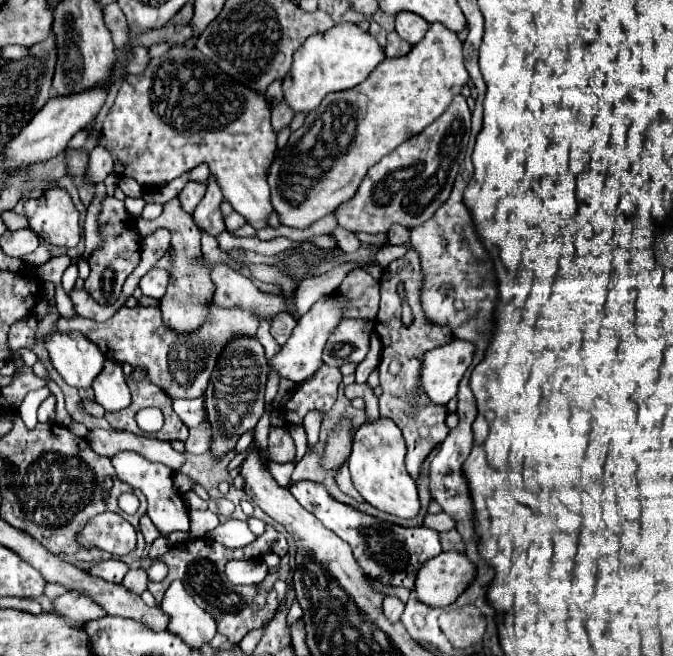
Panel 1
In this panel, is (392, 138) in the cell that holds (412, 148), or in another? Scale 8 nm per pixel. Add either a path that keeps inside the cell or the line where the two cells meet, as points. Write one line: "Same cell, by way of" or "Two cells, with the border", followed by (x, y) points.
Two cells, with the border (369, 170), (375, 163), (378, 163), (383, 157), (391, 153), (391, 151), (395, 151), (401, 143), (410, 139), (413, 135), (424, 131), (438, 118)

